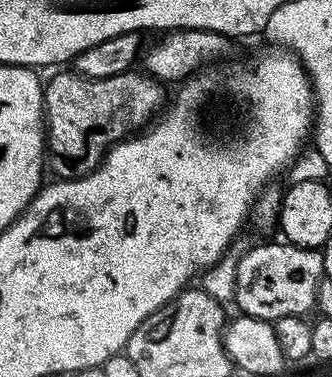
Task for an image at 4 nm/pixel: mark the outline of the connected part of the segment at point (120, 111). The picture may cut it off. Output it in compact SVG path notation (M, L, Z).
M73 70L55 72L58 73L50 81L45 81L42 106L48 168L60 180L78 180L95 172L119 140L139 135L163 111L168 100L168 92L166 96L162 89L165 87L142 70L115 74L112 78L88 78Z

